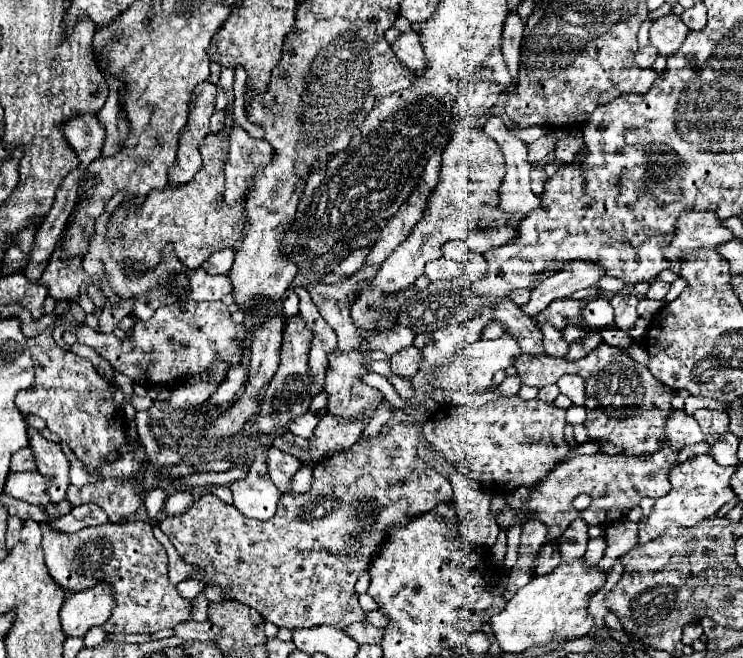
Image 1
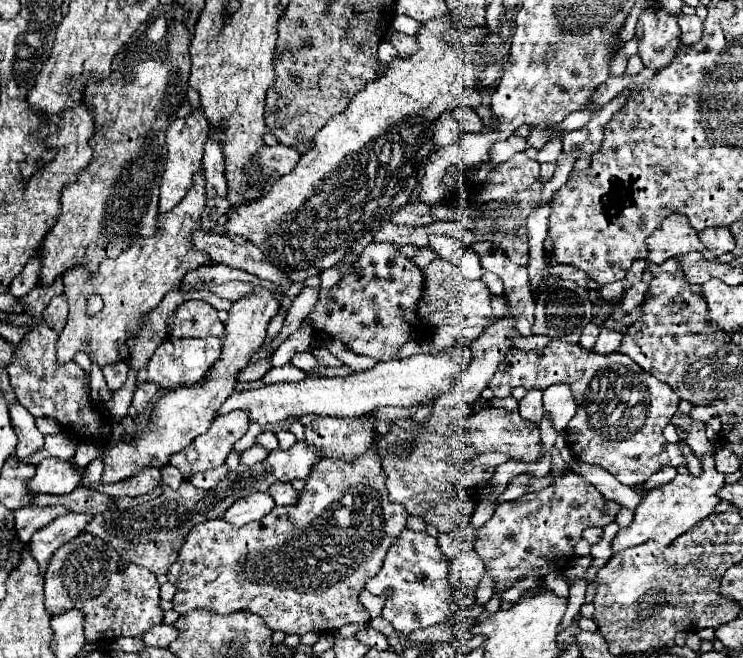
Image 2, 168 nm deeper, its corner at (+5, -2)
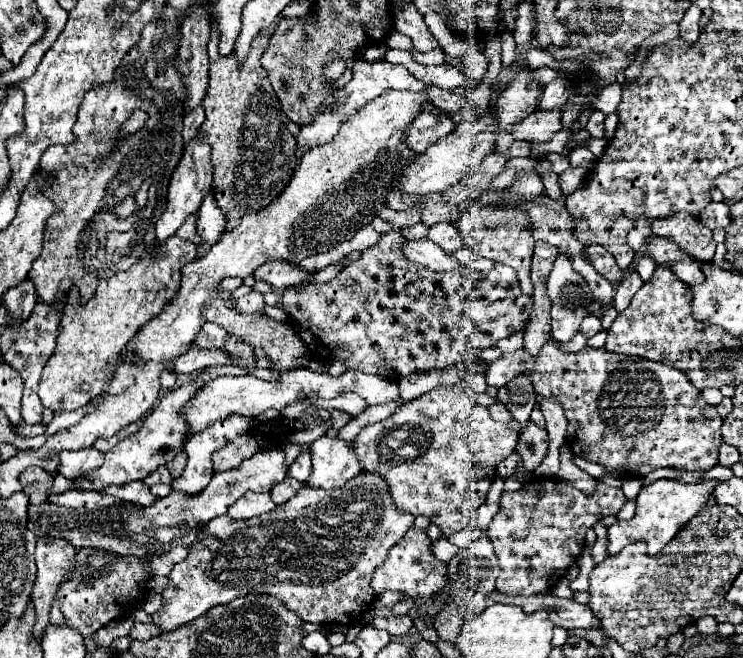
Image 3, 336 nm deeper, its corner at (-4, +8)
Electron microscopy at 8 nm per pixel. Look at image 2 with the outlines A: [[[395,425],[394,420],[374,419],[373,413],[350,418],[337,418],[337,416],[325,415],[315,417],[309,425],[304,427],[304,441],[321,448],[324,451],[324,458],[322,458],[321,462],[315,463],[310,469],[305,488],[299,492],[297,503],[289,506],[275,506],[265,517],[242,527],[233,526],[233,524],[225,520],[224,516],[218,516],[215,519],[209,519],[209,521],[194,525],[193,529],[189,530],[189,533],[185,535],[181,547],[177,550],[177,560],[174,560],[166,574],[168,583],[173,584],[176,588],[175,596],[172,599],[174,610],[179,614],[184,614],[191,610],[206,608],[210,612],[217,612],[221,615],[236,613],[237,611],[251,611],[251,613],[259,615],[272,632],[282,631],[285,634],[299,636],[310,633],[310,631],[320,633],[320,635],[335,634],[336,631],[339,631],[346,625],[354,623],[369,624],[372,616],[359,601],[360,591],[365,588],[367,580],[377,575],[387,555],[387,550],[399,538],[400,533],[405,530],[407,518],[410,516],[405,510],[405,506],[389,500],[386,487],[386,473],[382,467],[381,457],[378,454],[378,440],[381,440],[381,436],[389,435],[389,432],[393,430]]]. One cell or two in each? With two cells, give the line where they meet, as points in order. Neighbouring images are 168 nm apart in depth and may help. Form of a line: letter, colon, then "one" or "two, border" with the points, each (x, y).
A: two, border (376, 420), (373, 423), (371, 440), (362, 453), (349, 460), (329, 456), (324, 458)

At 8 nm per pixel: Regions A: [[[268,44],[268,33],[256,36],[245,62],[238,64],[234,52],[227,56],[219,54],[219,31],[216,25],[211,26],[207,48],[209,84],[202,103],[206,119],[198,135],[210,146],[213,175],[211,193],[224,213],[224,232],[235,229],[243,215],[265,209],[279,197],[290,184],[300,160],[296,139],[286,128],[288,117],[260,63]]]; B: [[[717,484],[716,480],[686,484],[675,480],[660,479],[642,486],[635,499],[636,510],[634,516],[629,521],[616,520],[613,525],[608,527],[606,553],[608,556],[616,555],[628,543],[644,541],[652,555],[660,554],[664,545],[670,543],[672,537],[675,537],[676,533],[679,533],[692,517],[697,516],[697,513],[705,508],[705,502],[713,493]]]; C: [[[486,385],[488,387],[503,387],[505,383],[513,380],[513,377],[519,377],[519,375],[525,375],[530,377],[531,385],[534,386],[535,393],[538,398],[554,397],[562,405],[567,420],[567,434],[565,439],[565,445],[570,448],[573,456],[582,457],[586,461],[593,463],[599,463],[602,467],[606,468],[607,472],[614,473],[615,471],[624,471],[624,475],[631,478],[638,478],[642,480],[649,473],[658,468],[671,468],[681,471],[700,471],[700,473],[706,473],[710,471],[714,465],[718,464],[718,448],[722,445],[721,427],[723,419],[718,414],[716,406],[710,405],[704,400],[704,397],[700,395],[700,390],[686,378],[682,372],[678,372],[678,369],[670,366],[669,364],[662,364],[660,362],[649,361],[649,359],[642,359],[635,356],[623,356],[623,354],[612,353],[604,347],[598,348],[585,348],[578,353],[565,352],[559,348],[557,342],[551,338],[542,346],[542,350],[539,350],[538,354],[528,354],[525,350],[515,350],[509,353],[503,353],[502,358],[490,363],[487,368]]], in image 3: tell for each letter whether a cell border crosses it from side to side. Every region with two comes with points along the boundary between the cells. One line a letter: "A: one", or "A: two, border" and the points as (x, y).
A: one
B: one
C: one

